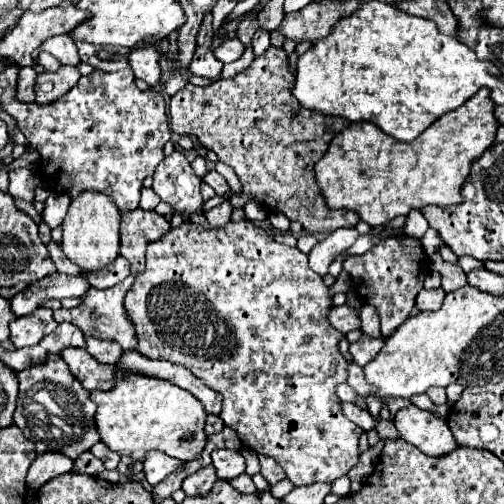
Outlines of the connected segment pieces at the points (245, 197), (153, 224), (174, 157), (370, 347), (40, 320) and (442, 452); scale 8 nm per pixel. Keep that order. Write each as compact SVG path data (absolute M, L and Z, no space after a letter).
M270 46L264 54L256 56L252 64L244 68L244 72L236 74L230 80L218 80L206 88L186 84L176 96L170 98L170 126L180 136L196 136L200 146L216 152L220 162L234 168L244 190L240 196L230 198L232 206L244 206L250 198L256 198L268 210L282 212L290 220L298 220L310 234L330 234L338 228L354 228L360 220L358 214L354 214L354 210L330 210L326 206L326 200L322 198L314 174L314 164L326 154L330 140L346 122L342 122L342 118L326 118L308 108L302 108L290 92L292 84L294 76L290 72L288 54L282 46Z
M124 210L120 226L120 256L130 262L132 276L140 274L144 268L144 252L150 242L156 242L170 230L164 216L154 210Z
M174 150L166 156L156 172L152 190L162 198L162 202L172 204L176 212L182 212L188 220L192 212L202 212L202 194L200 178L190 168L190 162L180 150Z
M362 334L362 338L354 344L350 344L350 354L354 356L354 362L358 366L366 366L370 360L374 360L374 356L380 352L384 344L384 338L370 338L366 334Z
M38 308L28 316L20 316L10 324L10 342L16 348L34 346L44 336L48 336L58 324L52 318L52 310Z
M416 406L398 410L394 426L402 440L414 444L420 452L432 458L442 458L458 446L444 418L438 418L434 412L420 410Z

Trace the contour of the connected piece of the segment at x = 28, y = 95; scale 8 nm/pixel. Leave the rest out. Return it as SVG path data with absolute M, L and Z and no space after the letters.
M20 68L18 74L18 100L20 102L34 102L36 94L34 94L34 86L36 86L36 70L34 68Z

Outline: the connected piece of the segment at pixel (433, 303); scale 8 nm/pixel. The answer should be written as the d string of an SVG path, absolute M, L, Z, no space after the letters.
M422 288L422 292L418 292L418 298L416 298L416 306L420 310L438 310L442 306L442 300L444 300L446 292L442 288L434 288L434 290L426 290Z

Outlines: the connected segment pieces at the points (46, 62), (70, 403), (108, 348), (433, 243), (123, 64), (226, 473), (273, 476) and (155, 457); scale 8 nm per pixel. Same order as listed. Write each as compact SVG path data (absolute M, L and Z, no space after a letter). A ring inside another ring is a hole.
M45 51L40 52L37 62L41 64L46 71L50 72L56 72L61 67L60 62Z
M52 356L46 364L32 366L28 370L18 372L18 380L20 380L20 396L18 396L18 400L20 400L24 410L14 412L14 424L24 432L26 438L30 438L30 442L34 442L36 454L60 452L60 454L76 460L82 452L88 452L94 444L100 442L98 430L94 430L94 410L96 410L96 406L90 400L90 392L86 392L78 384L78 380L70 374L70 368L66 366L66 362L60 356ZM38 392L48 392L48 396L56 402L56 406L60 410L56 410L56 414L52 414L50 410L28 410L30 408L28 404L36 402L34 398L36 398ZM54 416L62 420L60 424L56 424L58 430L50 428L50 426L54 426L54 420L52 420ZM64 424L66 424L66 428L62 428Z
M86 338L86 350L102 364L114 366L118 358L122 358L124 350L114 340L102 340L102 338Z
M429 228L424 236L420 239L420 243L424 248L426 255L431 256L437 251L437 247L440 247L443 244L443 241L435 230Z
M76 42L80 60L90 64L92 68L104 70L104 72L116 72L122 68L128 68L128 52L122 46L94 46L88 42Z
M214 450L212 466L216 468L216 474L220 480L232 480L232 478L240 476L246 468L242 454L236 450Z
M258 456L258 458L260 458L260 466L262 466L260 474L266 478L268 484L276 484L286 478L284 470L278 466L278 462L274 458L270 458L270 456Z
M150 452L146 454L146 458L142 460L142 472L146 476L146 480L156 486L158 482L162 482L162 478L166 478L170 472L174 472L182 462L176 458L170 458L162 452Z

